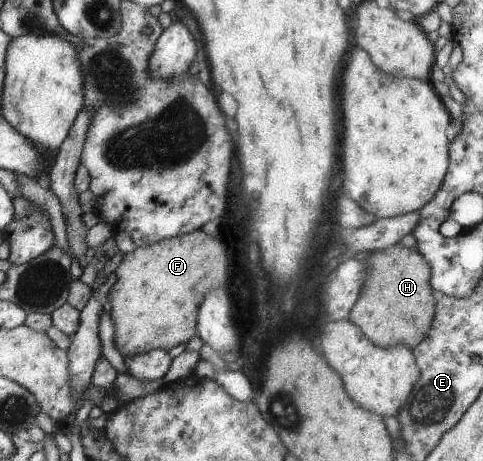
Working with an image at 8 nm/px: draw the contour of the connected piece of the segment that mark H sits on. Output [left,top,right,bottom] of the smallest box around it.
[349,243,434,350]

